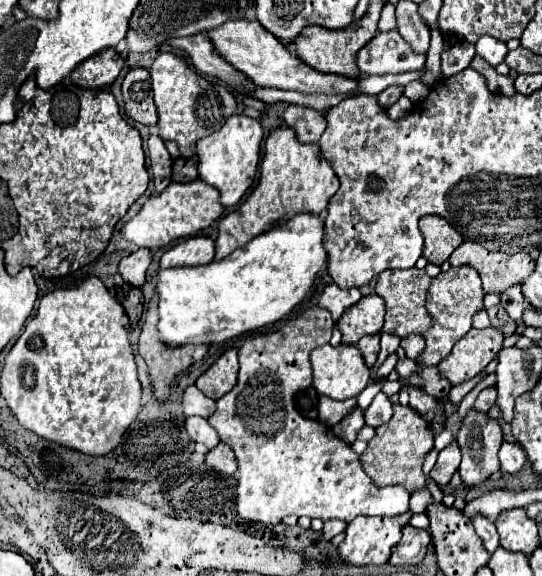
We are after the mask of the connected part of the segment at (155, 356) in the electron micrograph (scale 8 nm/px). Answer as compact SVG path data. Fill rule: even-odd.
M154 297L148 307L144 325L142 325L138 353L148 365L154 397L164 403L170 397L172 381L176 379L176 375L182 373L192 363L200 361L206 355L208 347L206 345L186 345L186 349L166 349L166 345L158 345L156 323L158 323L158 303Z

